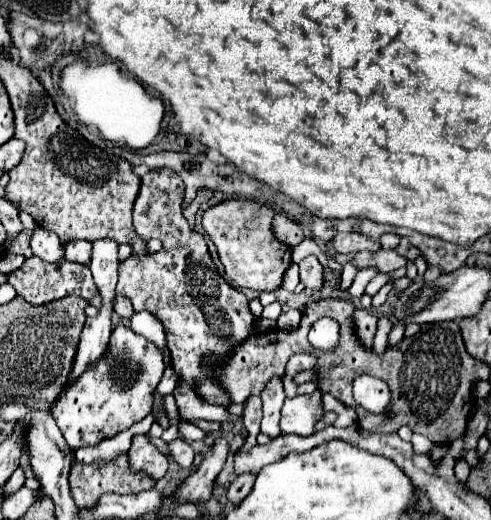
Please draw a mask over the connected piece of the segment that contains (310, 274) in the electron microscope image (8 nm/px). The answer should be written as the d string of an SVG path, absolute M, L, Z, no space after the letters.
M307 256L305 260L299 262L299 270L301 270L301 282L305 286L317 286L317 280L323 280L323 266L319 264L319 260L315 256Z

